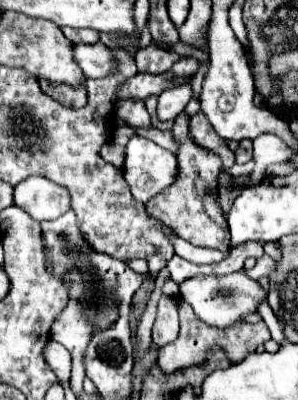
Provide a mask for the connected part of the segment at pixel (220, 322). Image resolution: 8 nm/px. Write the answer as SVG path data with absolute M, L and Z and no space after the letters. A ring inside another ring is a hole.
M231 272L225 276L193 276L181 284L181 296L191 304L195 316L215 328L229 328L233 324L243 322L243 318L257 312L261 302L265 300L265 290L257 280L245 276L245 272Z

